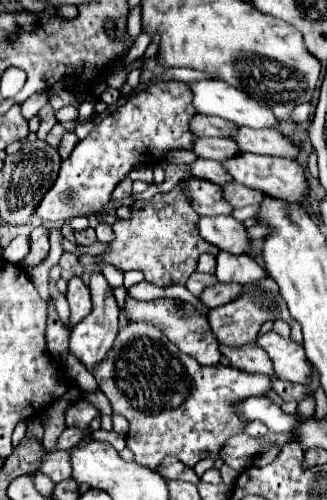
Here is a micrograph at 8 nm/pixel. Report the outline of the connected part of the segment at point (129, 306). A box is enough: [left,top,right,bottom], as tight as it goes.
[122,296,220,366]

